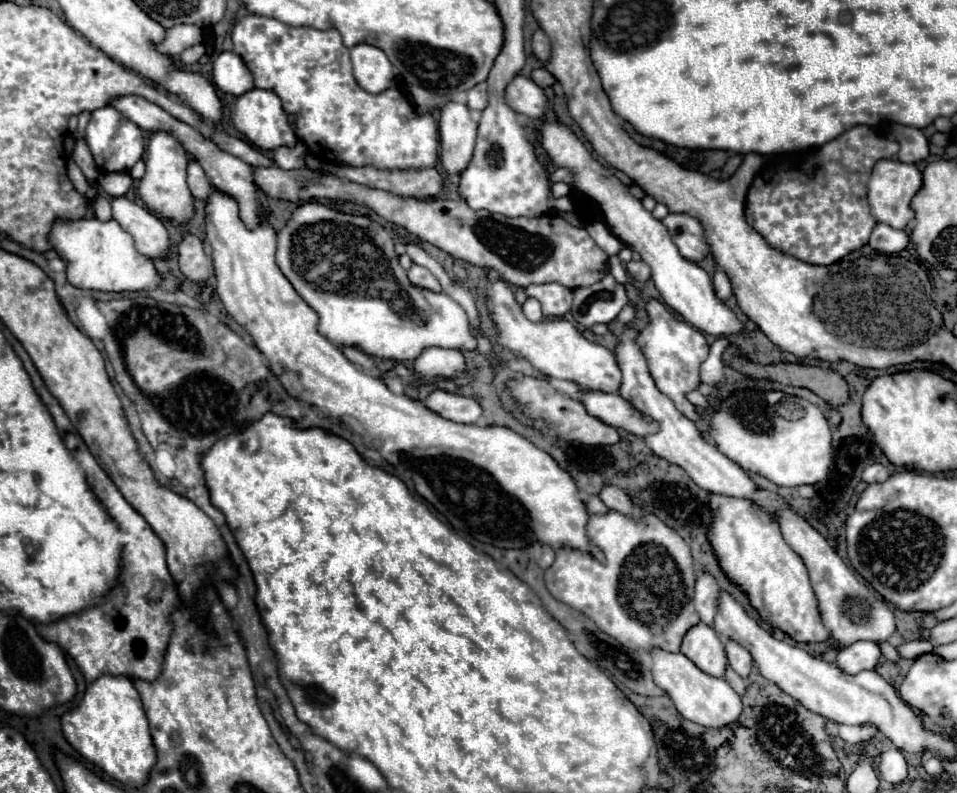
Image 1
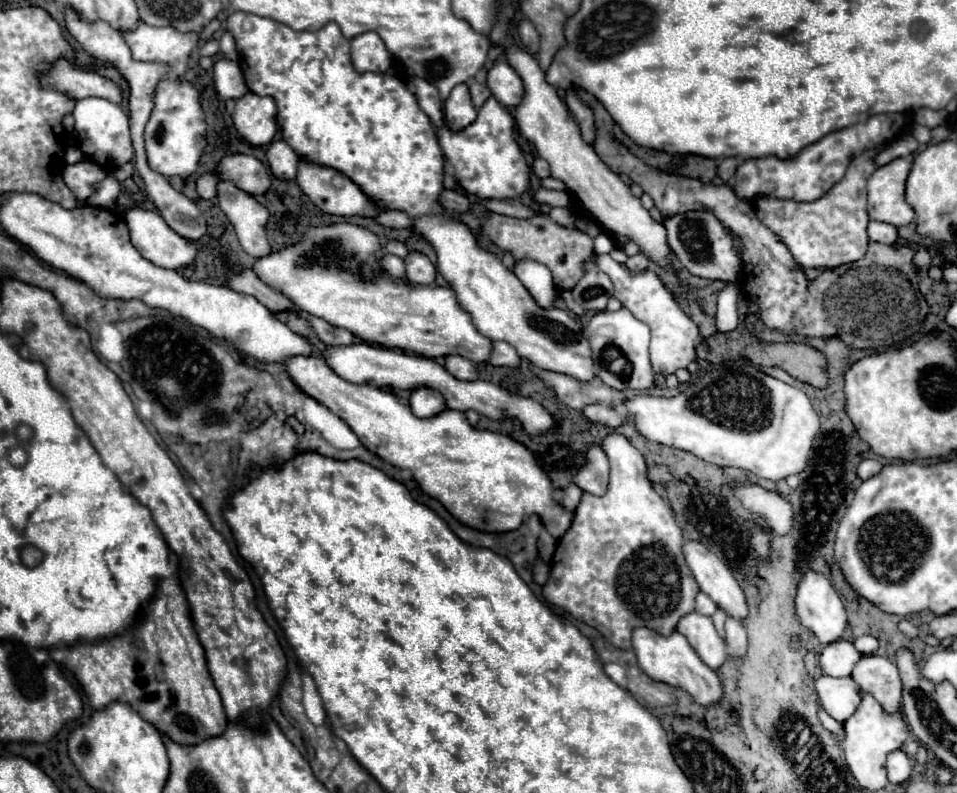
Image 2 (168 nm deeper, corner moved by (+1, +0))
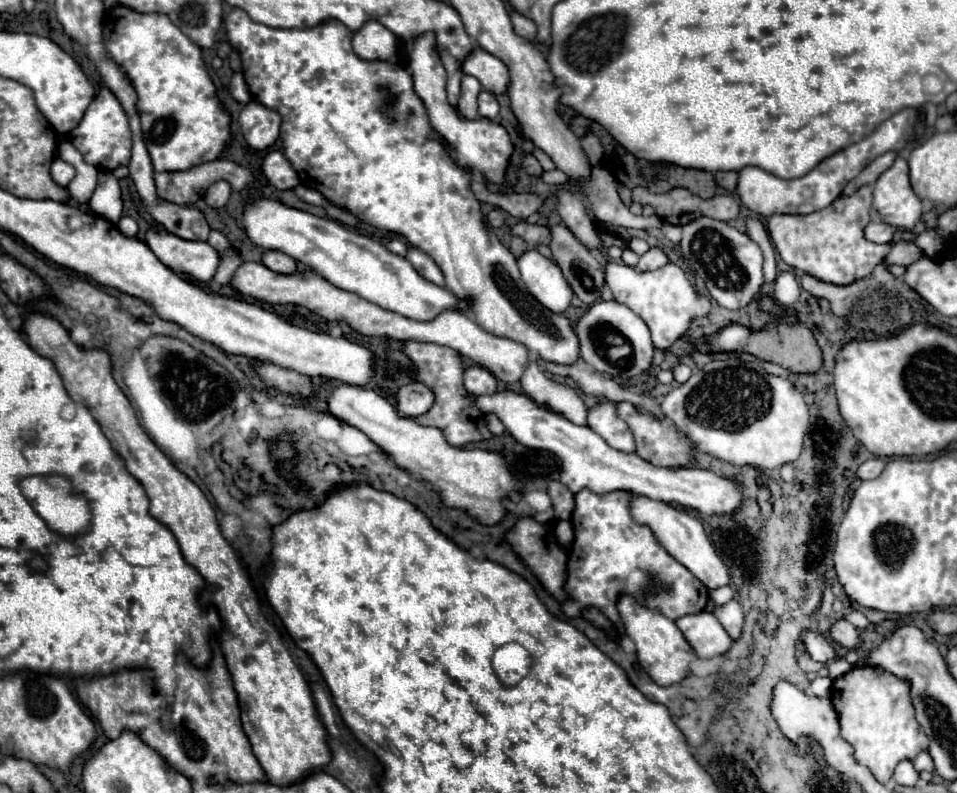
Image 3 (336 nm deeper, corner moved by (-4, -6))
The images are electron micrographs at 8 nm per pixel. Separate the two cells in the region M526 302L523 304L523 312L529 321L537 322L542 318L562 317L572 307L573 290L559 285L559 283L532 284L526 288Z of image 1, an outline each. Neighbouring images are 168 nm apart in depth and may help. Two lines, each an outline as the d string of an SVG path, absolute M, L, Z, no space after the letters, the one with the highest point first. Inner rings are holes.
M559 283L532 284L526 294L540 301L543 318L562 317L572 307L573 290Z
M534 297L526 298L526 302L523 304L523 312L529 321L537 322L543 318L540 301Z

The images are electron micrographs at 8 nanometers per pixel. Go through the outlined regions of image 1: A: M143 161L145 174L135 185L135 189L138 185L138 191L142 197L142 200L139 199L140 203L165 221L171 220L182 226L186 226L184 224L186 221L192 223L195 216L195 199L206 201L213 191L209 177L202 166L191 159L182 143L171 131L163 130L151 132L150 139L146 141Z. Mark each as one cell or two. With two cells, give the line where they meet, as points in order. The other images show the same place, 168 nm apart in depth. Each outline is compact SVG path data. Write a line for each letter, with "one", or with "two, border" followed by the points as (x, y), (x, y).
A: two, border (190, 158), (186, 165), (186, 181), (189, 191), (195, 198)

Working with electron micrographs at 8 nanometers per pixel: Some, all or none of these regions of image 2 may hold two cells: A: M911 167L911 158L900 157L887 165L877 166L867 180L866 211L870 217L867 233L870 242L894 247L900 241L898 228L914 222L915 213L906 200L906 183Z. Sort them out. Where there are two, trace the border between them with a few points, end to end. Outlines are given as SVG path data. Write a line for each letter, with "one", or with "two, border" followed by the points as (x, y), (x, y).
A: two, border (870, 220), (887, 222), (898, 227)

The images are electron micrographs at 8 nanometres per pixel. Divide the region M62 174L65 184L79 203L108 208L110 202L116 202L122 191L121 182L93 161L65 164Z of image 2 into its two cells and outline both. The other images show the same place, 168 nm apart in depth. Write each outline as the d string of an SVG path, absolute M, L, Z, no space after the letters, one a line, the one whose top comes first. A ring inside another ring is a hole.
M86 160L73 165L63 165L62 174L65 184L72 190L78 202L86 203L96 192L97 185L105 180L108 172L93 161Z
M108 173L105 180L101 181L100 185L97 185L96 192L93 193L92 197L89 197L86 204L94 205L94 207L108 208L110 202L116 202L118 199L122 191L121 188L121 182L112 176L111 173Z

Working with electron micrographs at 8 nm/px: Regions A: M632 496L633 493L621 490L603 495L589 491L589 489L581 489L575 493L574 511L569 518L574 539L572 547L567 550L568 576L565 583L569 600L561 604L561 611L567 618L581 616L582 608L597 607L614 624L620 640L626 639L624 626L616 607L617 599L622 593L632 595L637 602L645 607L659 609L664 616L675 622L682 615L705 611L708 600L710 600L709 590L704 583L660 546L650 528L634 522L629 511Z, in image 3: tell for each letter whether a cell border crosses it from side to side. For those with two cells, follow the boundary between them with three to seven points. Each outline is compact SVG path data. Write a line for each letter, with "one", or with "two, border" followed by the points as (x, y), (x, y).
A: one

